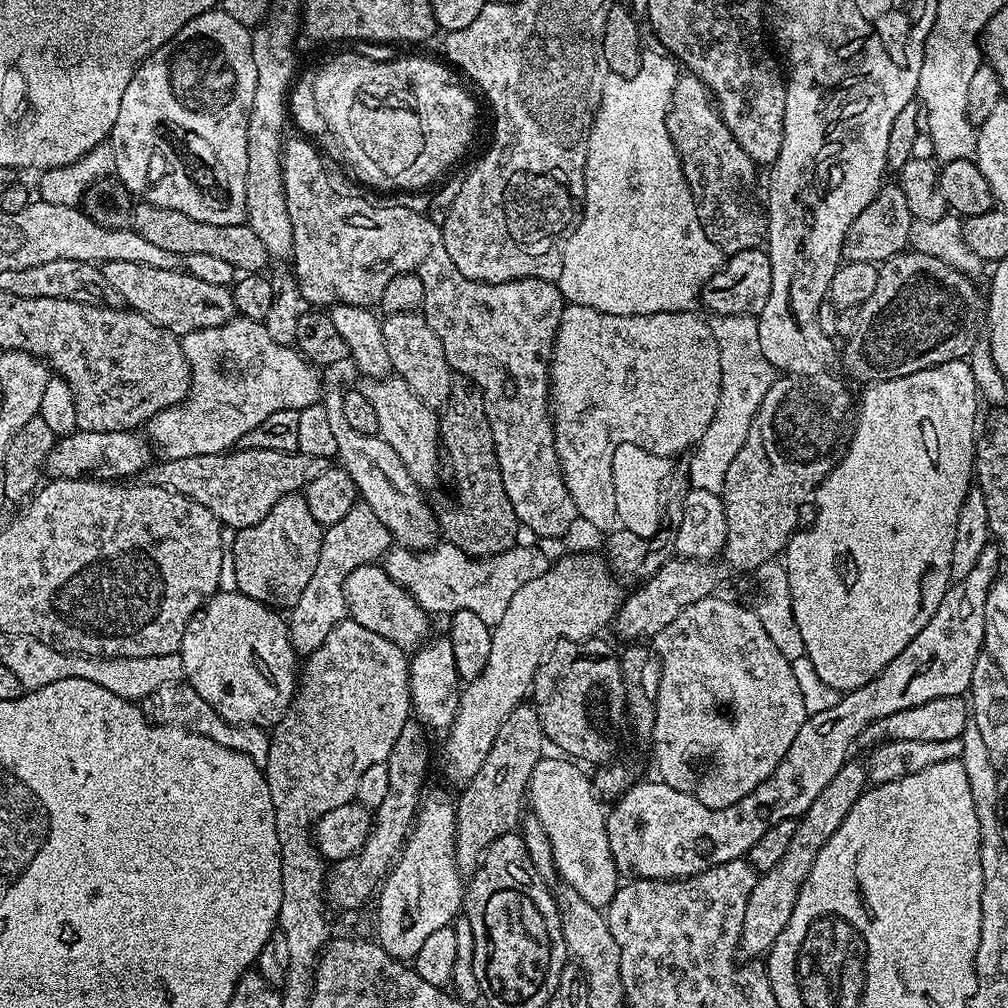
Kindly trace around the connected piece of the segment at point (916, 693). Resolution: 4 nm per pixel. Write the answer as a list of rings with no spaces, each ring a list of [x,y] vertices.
[[[990,546],[986,550],[982,550],[981,556],[978,558],[978,563],[975,564],[974,570],[970,570],[970,574],[966,574],[966,578],[964,580],[961,580],[959,582],[952,582],[949,583],[948,589],[946,590],[946,594],[942,598],[942,602],[938,602],[938,610],[934,610],[934,618],[930,618],[930,622],[926,622],[926,626],[922,626],[922,630],[918,630],[918,634],[916,635],[915,638],[910,642],[910,646],[906,646],[906,650],[902,650],[902,654],[898,654],[898,658],[894,658],[894,662],[890,662],[888,665],[886,665],[883,670],[881,670],[876,677],[874,677],[873,680],[870,682],[866,682],[866,686],[858,686],[855,688],[852,692],[845,692],[843,695],[839,697],[840,700],[837,702],[837,704],[832,704],[829,703],[827,706],[829,708],[824,708],[821,710],[821,712],[816,712],[813,711],[811,715],[809,715],[807,720],[804,720],[802,722],[802,730],[798,730],[798,735],[794,738],[794,742],[790,742],[790,750],[786,750],[786,758],[782,758],[782,762],[778,762],[778,766],[774,770],[774,774],[770,774],[770,778],[766,782],[762,782],[759,784],[757,788],[754,790],[750,790],[750,794],[746,794],[746,798],[742,798],[740,801],[738,801],[737,804],[734,806],[728,806],[726,808],[707,808],[706,806],[702,806],[702,802],[698,802],[695,798],[695,795],[691,791],[688,790],[681,790],[678,788],[672,788],[668,784],[665,784],[663,782],[655,782],[656,784],[643,784],[643,782],[637,782],[633,784],[632,788],[626,792],[623,793],[623,795],[620,796],[620,799],[615,801],[607,809],[606,812],[606,834],[608,835],[608,841],[610,842],[610,852],[612,854],[612,857],[614,858],[614,862],[616,863],[616,869],[620,873],[622,873],[625,877],[628,878],[635,878],[637,880],[684,880],[688,876],[697,876],[698,874],[702,874],[706,870],[710,870],[714,866],[722,866],[726,862],[730,862],[731,860],[739,860],[741,858],[747,857],[748,852],[751,850],[751,848],[754,846],[754,842],[758,842],[758,838],[762,838],[762,834],[766,834],[766,830],[770,830],[770,826],[772,824],[777,824],[778,822],[782,822],[783,820],[796,820],[797,818],[803,816],[804,812],[806,810],[810,810],[810,802],[814,802],[814,798],[818,798],[818,794],[822,794],[822,790],[826,787],[828,783],[830,783],[830,778],[834,778],[834,774],[838,774],[838,770],[842,770],[842,766],[846,763],[848,763],[850,759],[850,753],[848,751],[851,750],[852,748],[852,743],[859,741],[861,739],[861,736],[863,734],[863,731],[866,730],[868,726],[870,726],[872,723],[875,722],[876,719],[882,719],[886,718],[887,715],[892,715],[898,712],[898,710],[909,710],[911,707],[916,707],[916,706],[922,706],[926,702],[931,702],[935,699],[938,698],[950,698],[951,696],[958,696],[958,697],[963,697],[965,693],[968,691],[968,687],[970,686],[970,678],[974,674],[974,662],[978,662],[978,658],[980,655],[982,655],[982,649],[984,647],[984,627],[986,626],[986,594],[989,593],[989,588],[992,584],[996,583],[998,579],[998,573],[996,571],[999,570],[999,568],[1002,567],[1002,561],[1000,559],[1000,551],[997,549],[995,546]]]

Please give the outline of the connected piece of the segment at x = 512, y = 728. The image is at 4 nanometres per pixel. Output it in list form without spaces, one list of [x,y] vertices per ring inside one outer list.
[[[525,702],[502,722],[498,730],[498,738],[494,738],[494,746],[490,746],[490,754],[486,754],[486,762],[482,762],[478,774],[470,778],[468,783],[463,785],[460,801],[455,801],[456,810],[456,867],[461,873],[471,874],[480,867],[480,861],[484,858],[484,851],[502,834],[513,831],[521,823],[520,804],[525,803],[528,779],[534,770],[534,766],[545,755],[546,737],[542,730],[542,722],[535,707]]]

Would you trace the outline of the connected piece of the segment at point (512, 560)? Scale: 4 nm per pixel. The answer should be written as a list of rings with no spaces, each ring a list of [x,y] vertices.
[[[441,542],[429,550],[393,546],[383,557],[382,567],[384,573],[406,589],[425,612],[451,614],[458,610],[471,610],[482,618],[482,622],[495,626],[502,622],[502,614],[510,598],[514,598],[514,594],[520,587],[526,586],[526,582],[546,574],[550,560],[538,549],[523,546],[508,548],[493,556],[473,558],[456,544]]]

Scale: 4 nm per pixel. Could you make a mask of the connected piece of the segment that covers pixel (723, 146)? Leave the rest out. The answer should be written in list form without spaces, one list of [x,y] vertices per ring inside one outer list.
[[[684,74],[676,80],[672,103],[668,105],[668,133],[679,149],[680,165],[684,167],[690,194],[694,194],[694,206],[706,238],[725,254],[761,247],[766,240],[765,217],[756,216],[755,210],[744,204],[744,184],[755,178],[757,165],[738,146],[710,99],[708,87],[694,75]]]

